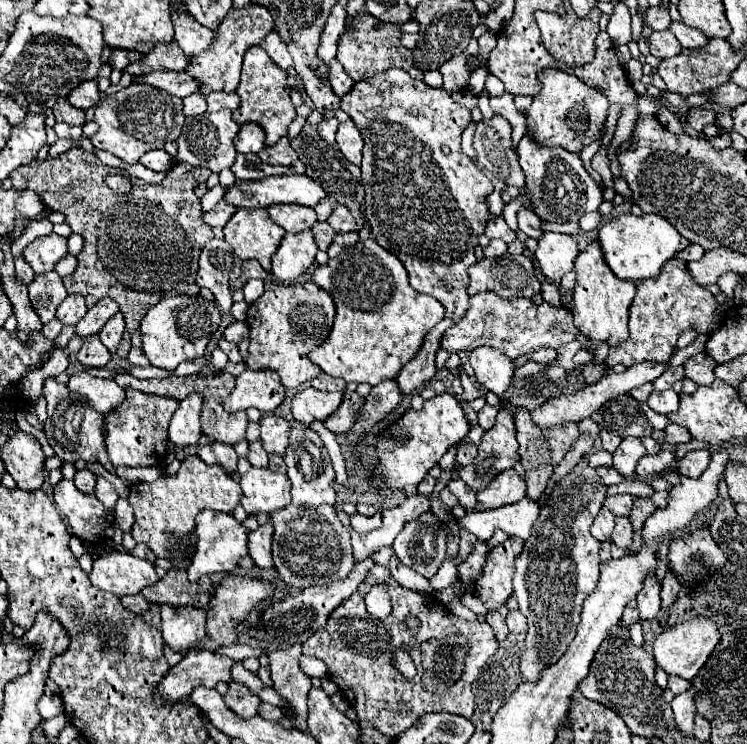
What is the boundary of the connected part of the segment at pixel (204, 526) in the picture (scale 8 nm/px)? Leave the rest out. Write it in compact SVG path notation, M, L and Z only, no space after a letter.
M203 510L197 516L195 532L197 532L197 548L193 554L193 562L187 570L191 582L197 582L203 574L215 574L215 572L227 572L229 574L235 570L239 560L243 556L247 556L247 534L249 532L231 514Z

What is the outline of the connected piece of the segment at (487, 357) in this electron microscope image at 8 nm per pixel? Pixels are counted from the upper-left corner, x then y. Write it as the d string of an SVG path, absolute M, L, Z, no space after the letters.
M475 348L469 354L469 362L475 370L477 382L483 384L489 392L497 394L501 401L505 401L505 390L515 376L513 360L495 348Z

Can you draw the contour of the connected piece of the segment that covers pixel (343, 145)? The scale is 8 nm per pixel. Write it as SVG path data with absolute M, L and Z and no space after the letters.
M349 120L349 122L343 122L337 130L337 144L339 144L339 150L343 152L343 156L351 162L351 164L357 164L361 162L361 148L363 148L363 138L361 138L361 132L359 128Z

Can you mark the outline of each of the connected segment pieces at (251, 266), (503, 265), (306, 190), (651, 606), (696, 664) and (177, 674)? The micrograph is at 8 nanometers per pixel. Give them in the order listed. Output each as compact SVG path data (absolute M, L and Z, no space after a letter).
M245 260L245 262L243 262L243 266L241 266L241 276L239 276L239 280L231 282L231 288L233 288L233 290L243 288L243 284L245 284L247 280L251 280L251 278L261 278L261 280L267 278L267 272L261 268L261 264L259 264L257 260Z
M505 252L501 258L483 258L469 274L469 296L479 292L495 292L505 296L533 298L539 292L539 280L533 272L533 262L527 256L513 256Z
M297 174L237 180L225 194L225 202L237 208L267 208L271 204L301 204L313 208L323 198L327 198L327 194L315 180Z
M653 574L643 580L643 588L637 594L637 606L639 606L643 620L653 620L657 616L657 612L661 610L659 590L661 590L661 584Z
M701 616L691 618L683 624L673 626L671 630L659 634L659 638L653 642L653 658L655 658L657 666L663 668L667 674L681 676L691 682L697 676L697 672L703 668L703 664L707 662L709 654L715 650L719 640L721 640L721 634L715 628L715 622L711 618L701 618Z
M191 650L169 674L159 682L159 696L179 700L197 686L215 688L217 682L231 682L231 666L235 660L205 650Z

